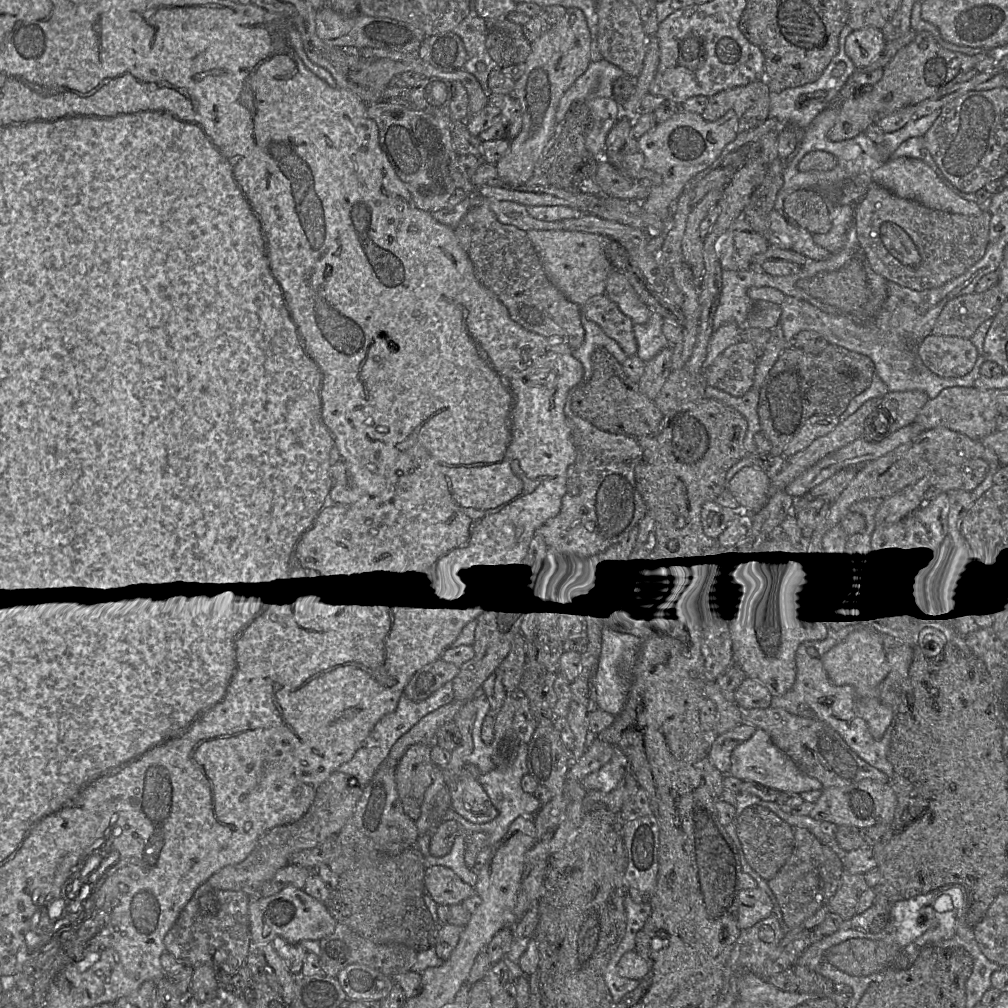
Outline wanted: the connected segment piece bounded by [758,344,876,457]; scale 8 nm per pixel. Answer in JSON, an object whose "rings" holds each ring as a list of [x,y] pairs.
{"rings":[[[828,344],[817,355],[787,347],[768,373],[759,391],[758,417],[761,432],[771,445],[769,455],[781,456],[808,419],[817,415],[839,417],[849,403],[872,383],[875,367],[866,356]]]}

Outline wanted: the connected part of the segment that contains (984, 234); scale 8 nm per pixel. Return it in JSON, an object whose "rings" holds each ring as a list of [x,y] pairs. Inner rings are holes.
{"rings":[[[872,183],[855,206],[854,237],[858,252],[862,254],[871,271],[883,277],[887,283],[925,291],[938,288],[959,277],[984,256],[990,244],[991,218],[992,214],[987,210],[976,216],[967,216],[931,209],[918,202],[900,198],[886,188]]]}

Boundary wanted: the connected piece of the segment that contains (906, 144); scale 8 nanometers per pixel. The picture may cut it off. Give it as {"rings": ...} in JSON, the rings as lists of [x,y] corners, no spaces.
{"rings":[[[924,136],[912,137],[900,144],[900,146],[893,152],[892,158],[907,157],[916,158],[925,162],[938,176],[938,178],[955,194],[963,199],[971,202],[977,202],[977,196],[975,193],[965,193],[956,188],[940,171],[935,161],[933,160],[928,148]]]}

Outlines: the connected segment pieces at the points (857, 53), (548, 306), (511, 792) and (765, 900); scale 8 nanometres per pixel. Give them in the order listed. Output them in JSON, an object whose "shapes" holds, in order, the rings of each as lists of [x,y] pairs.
{"shapes":[[[[865,27],[853,30],[846,38],[845,52],[856,69],[869,66],[883,51],[886,40],[882,30]]],[[[487,205],[469,209],[454,231],[460,245],[473,263],[476,278],[506,306],[509,316],[514,322],[541,336],[563,340],[572,350],[581,346],[585,336],[585,330],[581,323],[581,306],[569,301],[550,282],[526,231],[514,225],[502,224]]],[[[522,744],[519,750],[519,755],[514,762],[514,764],[505,770],[492,770],[490,772],[482,773],[480,777],[478,778],[480,784],[483,786],[484,790],[488,794],[491,802],[498,810],[498,816],[492,820],[491,822],[484,823],[484,824],[478,824],[478,823],[472,823],[465,819],[463,816],[459,815],[453,808],[450,808],[447,813],[443,817],[443,821],[446,820],[455,820],[458,823],[460,823],[464,829],[464,836],[466,838],[466,847],[467,847],[467,838],[468,836],[472,835],[476,832],[483,832],[488,835],[488,845],[495,845],[498,841],[500,841],[508,832],[509,827],[511,824],[515,821],[516,818],[520,816],[535,816],[535,814],[540,810],[542,807],[542,804],[539,802],[539,800],[535,797],[534,794],[526,793],[522,787],[521,787],[521,781],[522,778],[528,773],[528,745]]],[[[760,888],[742,889],[738,895],[738,927],[749,928],[772,914],[773,902]]]]}

